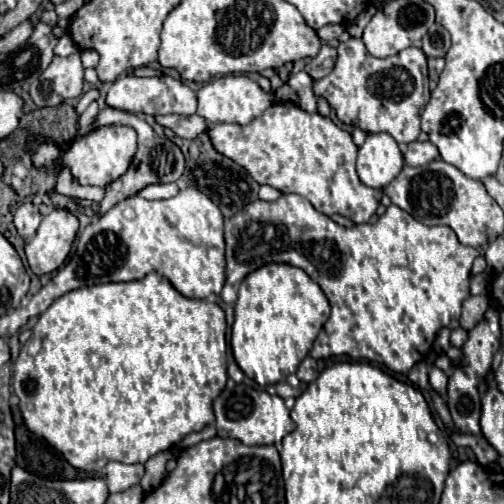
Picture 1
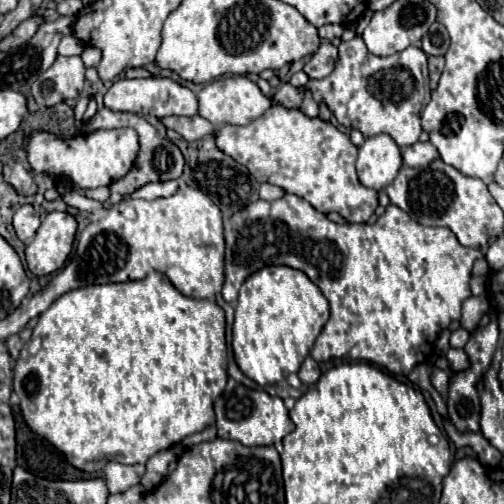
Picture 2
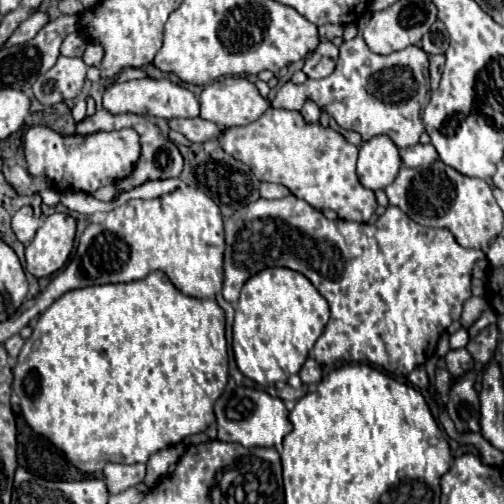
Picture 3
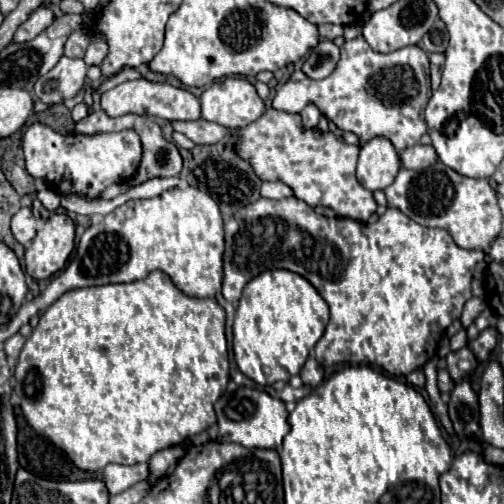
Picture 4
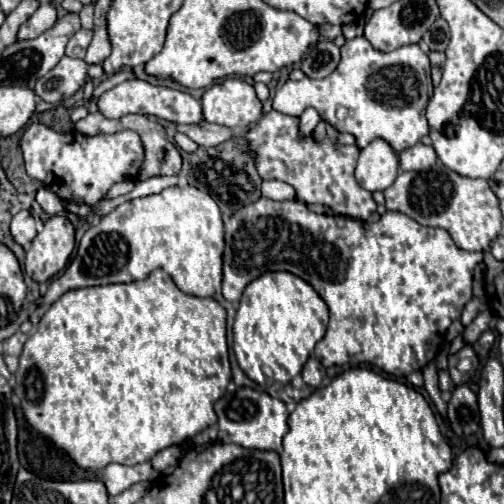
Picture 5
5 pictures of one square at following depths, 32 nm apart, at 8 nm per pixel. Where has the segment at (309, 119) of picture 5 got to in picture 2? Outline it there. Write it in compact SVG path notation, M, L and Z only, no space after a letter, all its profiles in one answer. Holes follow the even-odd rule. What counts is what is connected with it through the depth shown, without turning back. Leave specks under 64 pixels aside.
M308 90L304 92L304 100L302 100L302 106L300 106L300 110L306 114L306 116L318 116L318 104L314 102L314 98L312 98L312 94L308 94Z

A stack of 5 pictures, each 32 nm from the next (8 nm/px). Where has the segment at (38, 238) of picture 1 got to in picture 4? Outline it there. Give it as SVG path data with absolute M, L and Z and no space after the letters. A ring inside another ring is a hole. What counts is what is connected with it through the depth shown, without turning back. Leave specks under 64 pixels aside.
M54 212L26 248L26 272L36 280L44 280L62 270L74 250L74 230L70 216Z

